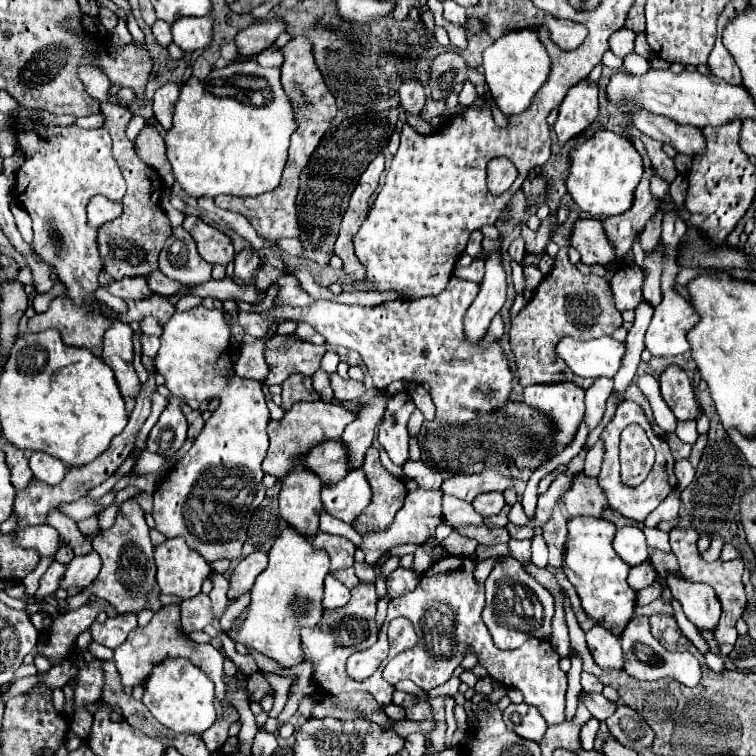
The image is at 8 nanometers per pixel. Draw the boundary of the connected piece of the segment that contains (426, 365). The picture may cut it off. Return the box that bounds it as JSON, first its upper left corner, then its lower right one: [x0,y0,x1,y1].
[238,277,514,425]

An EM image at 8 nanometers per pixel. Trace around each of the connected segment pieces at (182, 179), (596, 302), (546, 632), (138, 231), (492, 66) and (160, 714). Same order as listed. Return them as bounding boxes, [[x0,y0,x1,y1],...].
[[164,59,296,197],[510,247,622,389],[482,557,554,651],[78,31,172,279],[482,29,550,117],[142,659,216,737]]

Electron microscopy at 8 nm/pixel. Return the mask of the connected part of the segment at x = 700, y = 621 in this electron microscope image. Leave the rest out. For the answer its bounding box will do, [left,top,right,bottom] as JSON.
[666,575,720,631]

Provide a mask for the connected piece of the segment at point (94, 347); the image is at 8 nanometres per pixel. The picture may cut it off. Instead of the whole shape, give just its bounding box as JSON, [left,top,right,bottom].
[28,297,110,357]

